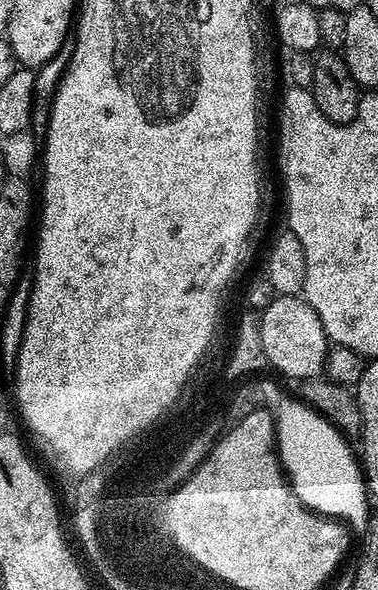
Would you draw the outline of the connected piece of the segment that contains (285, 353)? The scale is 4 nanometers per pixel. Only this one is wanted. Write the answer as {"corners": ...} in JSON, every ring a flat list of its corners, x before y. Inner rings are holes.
{"corners":[[275,296,274,302,261,310,260,339,264,339,264,355,269,368,279,369,286,377,309,379,323,372,328,338,316,311,301,296]]}

